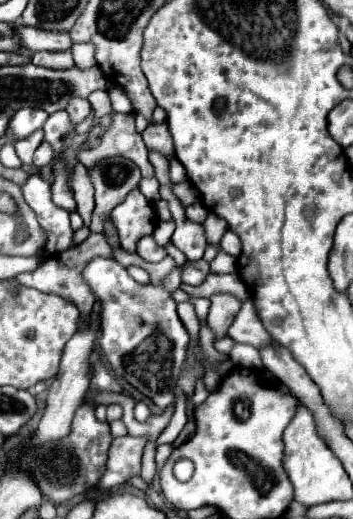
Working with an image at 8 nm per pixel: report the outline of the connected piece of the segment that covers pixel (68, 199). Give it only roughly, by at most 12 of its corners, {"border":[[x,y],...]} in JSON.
{"border":[[62,161],[54,165],[52,201],[58,207],[76,211],[68,187],[68,173]]}

